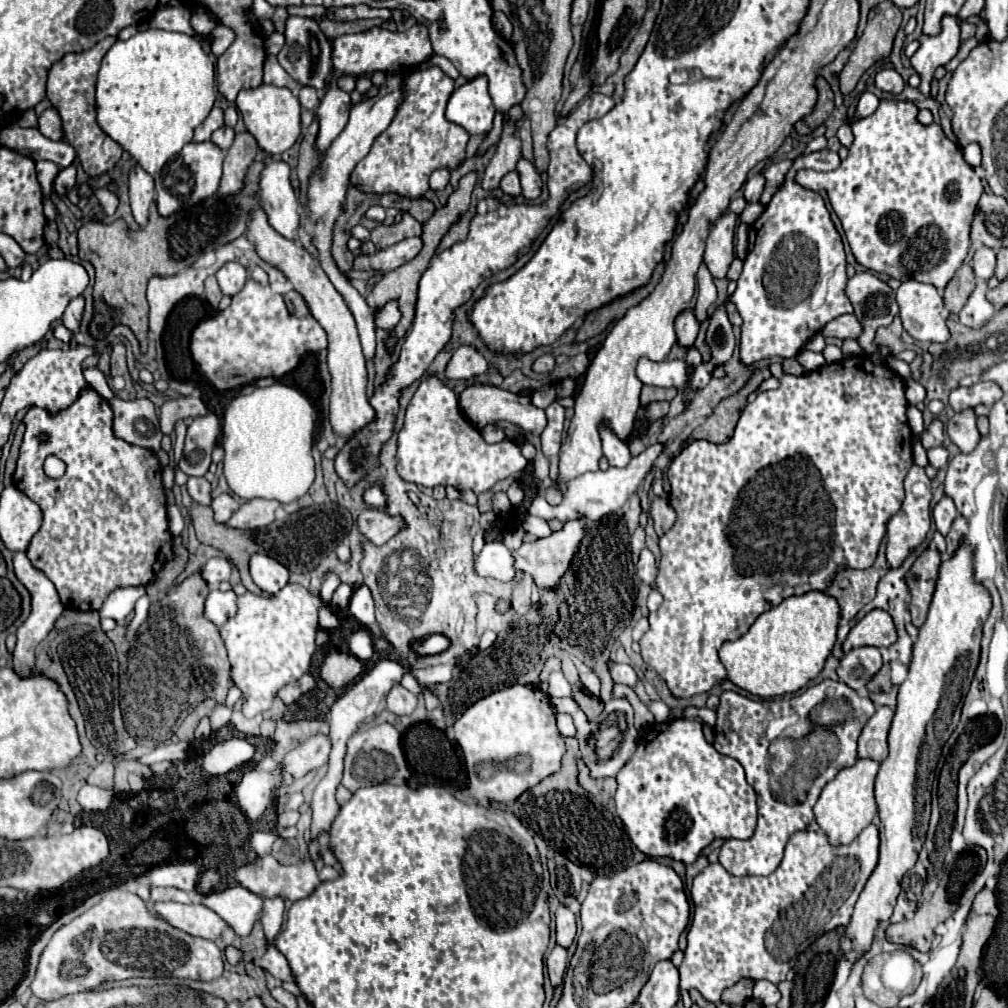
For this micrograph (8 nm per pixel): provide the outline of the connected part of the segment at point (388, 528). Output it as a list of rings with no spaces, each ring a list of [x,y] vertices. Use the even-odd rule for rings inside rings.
[[[366,509],[356,519],[360,533],[372,543],[372,545],[384,545],[392,535],[396,535],[404,521],[402,517],[392,517],[378,509]]]

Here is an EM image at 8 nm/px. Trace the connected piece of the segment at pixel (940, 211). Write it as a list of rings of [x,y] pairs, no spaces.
[[[880,99],[878,109],[870,117],[856,121],[852,131],[854,143],[838,169],[828,173],[802,169],[796,173],[794,181],[804,189],[828,191],[850,249],[862,267],[900,281],[916,279],[930,283],[942,291],[970,249],[970,223],[978,199],[984,193],[980,177],[964,161],[962,147],[946,137],[940,125],[922,125],[918,121],[918,107],[912,101]]]

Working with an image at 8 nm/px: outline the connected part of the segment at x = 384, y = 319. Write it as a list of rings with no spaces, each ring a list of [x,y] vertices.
[[[390,301],[382,311],[376,313],[376,323],[378,323],[378,327],[384,329],[384,331],[388,331],[388,333],[394,329],[394,325],[396,325],[398,321],[400,321],[400,311],[398,311],[396,301]]]

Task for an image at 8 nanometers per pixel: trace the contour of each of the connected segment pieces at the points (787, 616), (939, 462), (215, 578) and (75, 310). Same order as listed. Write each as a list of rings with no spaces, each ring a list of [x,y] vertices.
[[[810,591],[800,597],[784,599],[778,607],[762,613],[750,631],[736,641],[726,641],[720,649],[728,679],[758,697],[796,693],[810,679],[818,677],[836,643],[840,607],[826,593]]]
[[[944,447],[928,449],[928,461],[930,461],[936,469],[944,467],[944,465],[946,465],[946,461],[948,461],[948,453],[946,453],[946,449],[944,449]]]
[[[214,557],[200,569],[200,577],[206,581],[208,587],[212,587],[212,585],[218,585],[220,581],[228,581],[230,569],[232,569],[230,561],[226,561],[222,557]]]
[[[76,297],[76,299],[72,299],[70,305],[66,307],[66,313],[64,313],[62,321],[64,321],[64,325],[66,325],[72,333],[78,333],[78,331],[80,331],[82,311],[84,311],[84,297]]]

